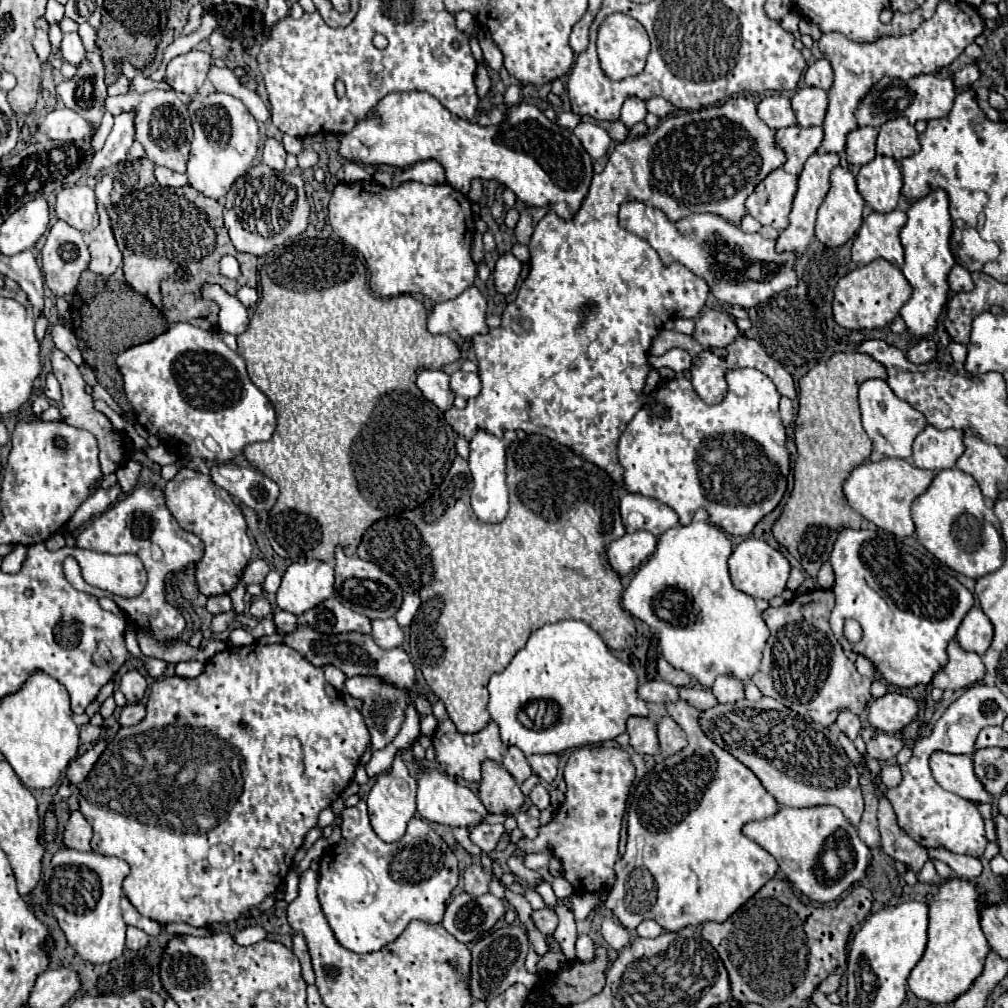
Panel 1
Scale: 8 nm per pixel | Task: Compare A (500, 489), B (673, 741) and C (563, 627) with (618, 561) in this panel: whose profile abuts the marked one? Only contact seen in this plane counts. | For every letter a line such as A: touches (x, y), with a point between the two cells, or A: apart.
A: apart
B: apart
C: apart

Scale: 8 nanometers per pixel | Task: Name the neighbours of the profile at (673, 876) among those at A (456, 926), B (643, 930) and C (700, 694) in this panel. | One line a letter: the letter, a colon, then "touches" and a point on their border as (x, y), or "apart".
A: apart
B: touches (651, 920)
C: touches (690, 704)

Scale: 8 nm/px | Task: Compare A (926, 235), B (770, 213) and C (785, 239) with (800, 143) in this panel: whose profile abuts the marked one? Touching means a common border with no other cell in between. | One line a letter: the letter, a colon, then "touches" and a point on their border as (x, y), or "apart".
A: apart
B: touches (789, 172)
C: touches (805, 163)

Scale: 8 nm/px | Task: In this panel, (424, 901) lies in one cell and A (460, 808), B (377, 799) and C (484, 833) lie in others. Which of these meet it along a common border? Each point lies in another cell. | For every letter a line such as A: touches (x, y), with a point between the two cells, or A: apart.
A: touches (423, 817)
B: touches (377, 834)
C: apart

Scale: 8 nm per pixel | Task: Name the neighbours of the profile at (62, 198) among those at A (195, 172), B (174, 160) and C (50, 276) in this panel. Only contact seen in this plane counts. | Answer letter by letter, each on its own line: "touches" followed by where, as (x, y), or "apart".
A: apart
B: apart
C: touches (73, 227)

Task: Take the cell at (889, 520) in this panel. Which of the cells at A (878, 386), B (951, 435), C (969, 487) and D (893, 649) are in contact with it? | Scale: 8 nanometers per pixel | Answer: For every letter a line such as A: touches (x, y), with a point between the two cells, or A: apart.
A: touches (888, 456)
B: touches (921, 467)
C: touches (913, 501)
D: touches (886, 531)

